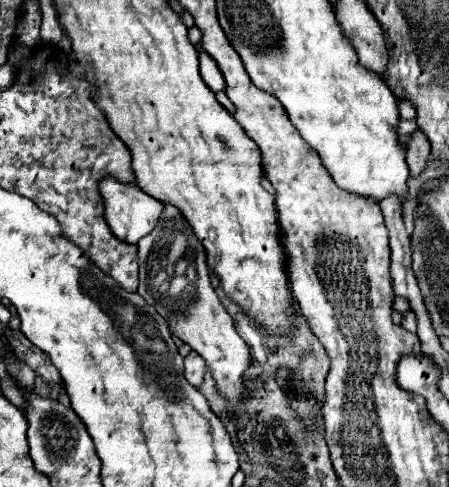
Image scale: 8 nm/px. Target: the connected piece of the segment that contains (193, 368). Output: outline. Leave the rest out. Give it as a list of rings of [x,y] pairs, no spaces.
[[[192,350],[192,352],[184,358],[184,366],[186,366],[186,370],[184,370],[186,380],[188,380],[194,388],[198,388],[198,386],[202,384],[202,380],[204,380],[206,370],[208,370],[204,358],[202,358],[198,352]]]

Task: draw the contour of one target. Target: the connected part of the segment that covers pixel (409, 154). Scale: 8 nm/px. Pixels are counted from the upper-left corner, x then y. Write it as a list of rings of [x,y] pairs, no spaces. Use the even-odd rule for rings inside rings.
[[[414,130],[410,134],[410,140],[406,142],[406,164],[410,168],[410,174],[420,174],[426,168],[426,156],[430,154],[430,142],[420,132]]]

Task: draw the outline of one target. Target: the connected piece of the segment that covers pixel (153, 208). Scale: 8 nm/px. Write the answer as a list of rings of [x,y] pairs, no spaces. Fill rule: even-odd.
[[[106,178],[100,184],[100,194],[104,198],[104,206],[106,206],[106,222],[112,230],[112,234],[128,244],[136,244],[142,236],[146,236],[150,230],[154,230],[154,226],[158,224],[158,218],[162,214],[162,202],[158,202],[156,198],[152,198],[150,194],[142,192],[136,184],[120,184],[114,178]]]

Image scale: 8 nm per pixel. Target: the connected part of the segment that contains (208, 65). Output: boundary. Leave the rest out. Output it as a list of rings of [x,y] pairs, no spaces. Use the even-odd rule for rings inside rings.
[[[200,52],[200,74],[202,74],[202,80],[206,82],[206,86],[208,86],[212,92],[224,90],[222,72],[218,72],[212,56],[206,56],[204,52]]]

